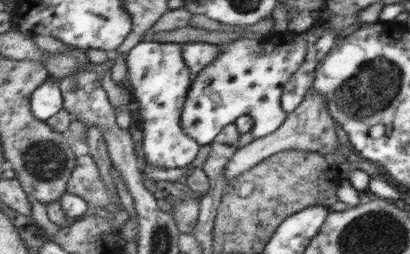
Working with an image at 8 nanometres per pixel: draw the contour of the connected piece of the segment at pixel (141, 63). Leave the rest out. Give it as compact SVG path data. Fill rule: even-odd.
M141 41L131 48L126 58L127 79L130 81L127 89L133 96L133 101L139 103L139 114L143 122L143 150L146 163L154 168L183 169L196 158L200 144L185 133L180 124L181 113L192 75L182 55L182 45L179 43L161 43Z

